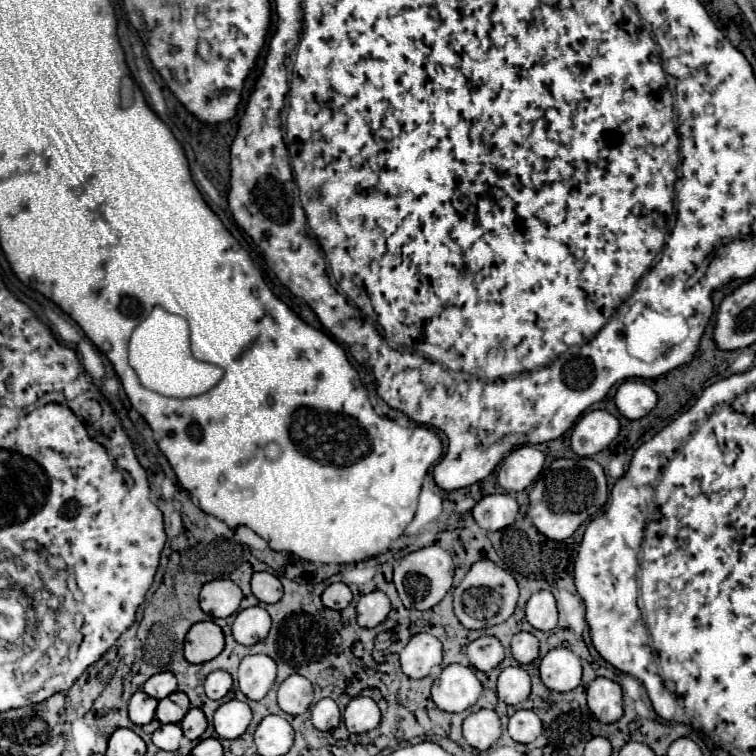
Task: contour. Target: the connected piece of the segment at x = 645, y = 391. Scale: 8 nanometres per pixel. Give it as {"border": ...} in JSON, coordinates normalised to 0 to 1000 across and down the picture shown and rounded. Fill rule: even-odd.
{"border":[[[825,504],[817,512],[812,530],[820,549],[825,549],[828,554],[847,554],[868,538],[870,522],[849,504]]]}

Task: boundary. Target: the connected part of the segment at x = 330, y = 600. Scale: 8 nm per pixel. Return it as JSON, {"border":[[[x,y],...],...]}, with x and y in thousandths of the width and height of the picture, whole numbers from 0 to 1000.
{"border":[[[442,771],[426,784],[426,798],[434,806],[444,806],[444,808],[458,806],[463,800],[463,795],[466,795],[466,782],[455,771]]]}

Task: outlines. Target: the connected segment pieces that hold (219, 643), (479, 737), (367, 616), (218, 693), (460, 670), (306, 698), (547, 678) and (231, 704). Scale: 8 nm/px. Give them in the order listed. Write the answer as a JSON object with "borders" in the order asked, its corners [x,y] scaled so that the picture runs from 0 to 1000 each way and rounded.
{"borders":[[[[259,824],[251,829],[243,845],[243,869],[249,877],[272,877],[296,858],[294,832],[280,824]]],[[[635,938],[614,951],[614,975],[627,991],[646,991],[661,975],[661,951],[651,938]]],[[[492,782],[476,790],[476,795],[471,798],[471,808],[476,829],[497,829],[516,811],[516,792],[505,782]]],[[[280,888],[270,901],[272,919],[278,925],[294,925],[307,911],[307,896],[299,888]]],[[[593,880],[571,903],[571,927],[579,938],[606,943],[632,927],[638,903],[627,888],[614,880]]],[[[384,893],[368,909],[368,933],[376,943],[384,946],[402,943],[410,935],[413,922],[413,903],[399,893]]],[[[738,856],[725,861],[714,874],[714,898],[730,914],[757,914],[767,906],[770,898],[770,877],[767,869],[759,866],[749,856]]],[[[304,925],[294,930],[283,943],[283,964],[296,978],[317,975],[333,954],[333,940],[323,927]]]]}

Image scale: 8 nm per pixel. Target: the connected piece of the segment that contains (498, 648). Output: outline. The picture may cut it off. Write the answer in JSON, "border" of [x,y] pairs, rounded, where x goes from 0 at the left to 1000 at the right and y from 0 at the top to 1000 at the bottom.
{"border":[[[632,843],[619,853],[619,874],[632,888],[651,888],[667,872],[667,858],[656,843]]]}

